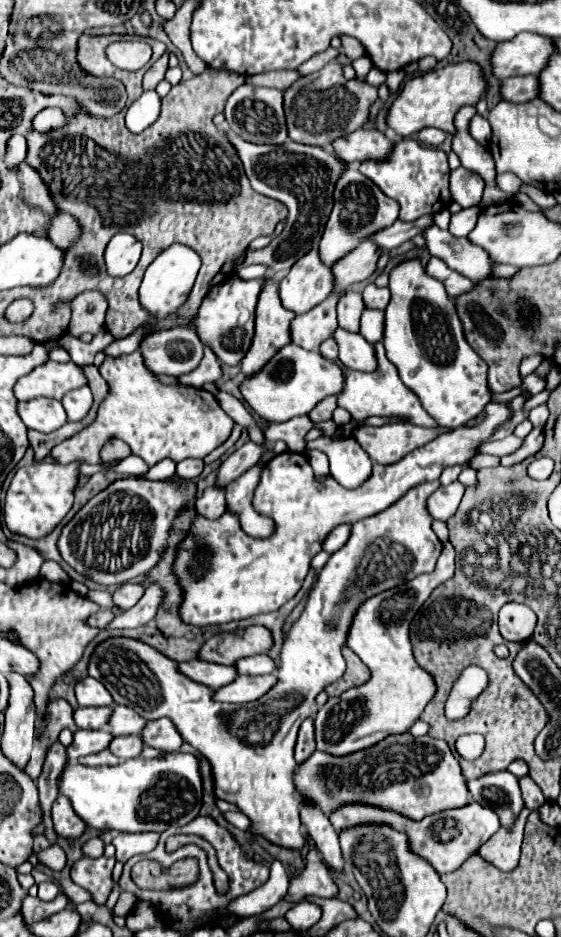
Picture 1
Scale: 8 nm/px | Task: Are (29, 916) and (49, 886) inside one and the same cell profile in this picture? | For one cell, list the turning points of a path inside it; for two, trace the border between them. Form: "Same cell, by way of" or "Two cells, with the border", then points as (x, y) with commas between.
Two cells, with the border (38, 896), (42, 901), (48, 902), (52, 901), (52, 899), (55, 899), (56, 895), (59, 895), (61, 892)

